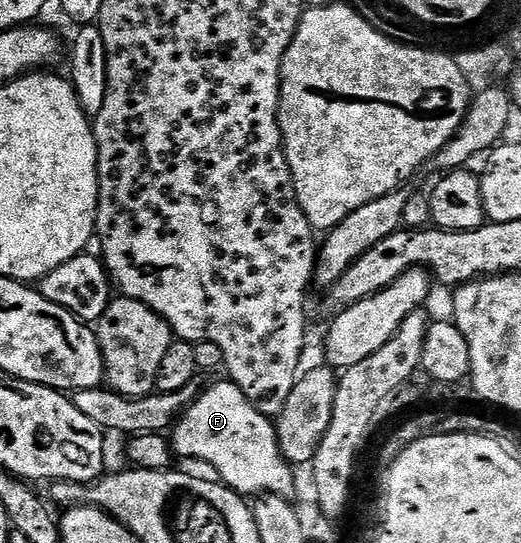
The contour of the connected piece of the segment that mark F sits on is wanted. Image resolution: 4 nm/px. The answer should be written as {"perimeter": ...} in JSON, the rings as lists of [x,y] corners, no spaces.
{"perimeter":[[[222,380],[208,389],[204,388],[176,420],[173,426],[174,452],[178,456],[180,453],[183,457],[212,465],[216,473],[214,476],[244,498],[251,499],[264,493],[294,498],[297,473],[279,450],[276,422],[257,408],[234,381]]]}

